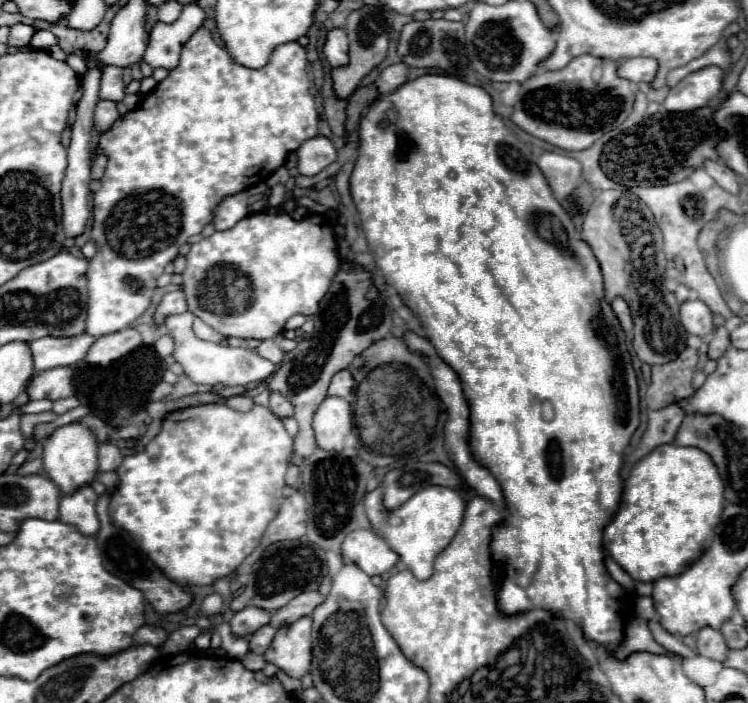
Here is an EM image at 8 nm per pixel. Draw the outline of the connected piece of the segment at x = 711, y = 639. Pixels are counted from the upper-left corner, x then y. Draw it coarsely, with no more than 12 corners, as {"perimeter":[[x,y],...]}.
{"perimeter":[[711,627],[697,633],[699,655],[723,663],[729,653],[723,635]]}

